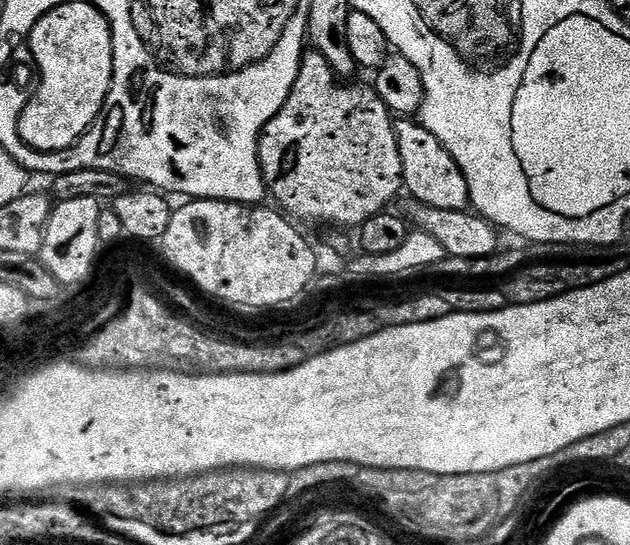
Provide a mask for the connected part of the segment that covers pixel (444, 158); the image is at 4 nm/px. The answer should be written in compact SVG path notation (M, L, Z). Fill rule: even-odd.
M400 118L395 121L398 138L398 154L402 154L404 188L411 199L426 206L438 206L438 210L465 211L470 204L470 190L458 162L450 158L446 146L426 130L416 118Z

